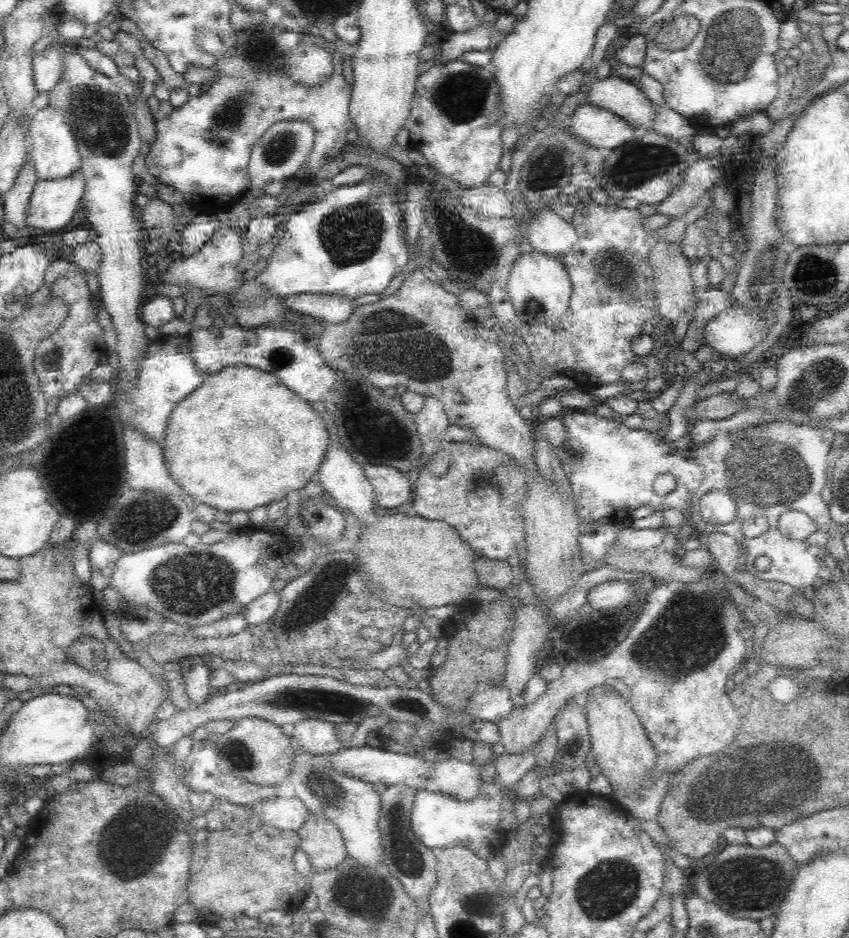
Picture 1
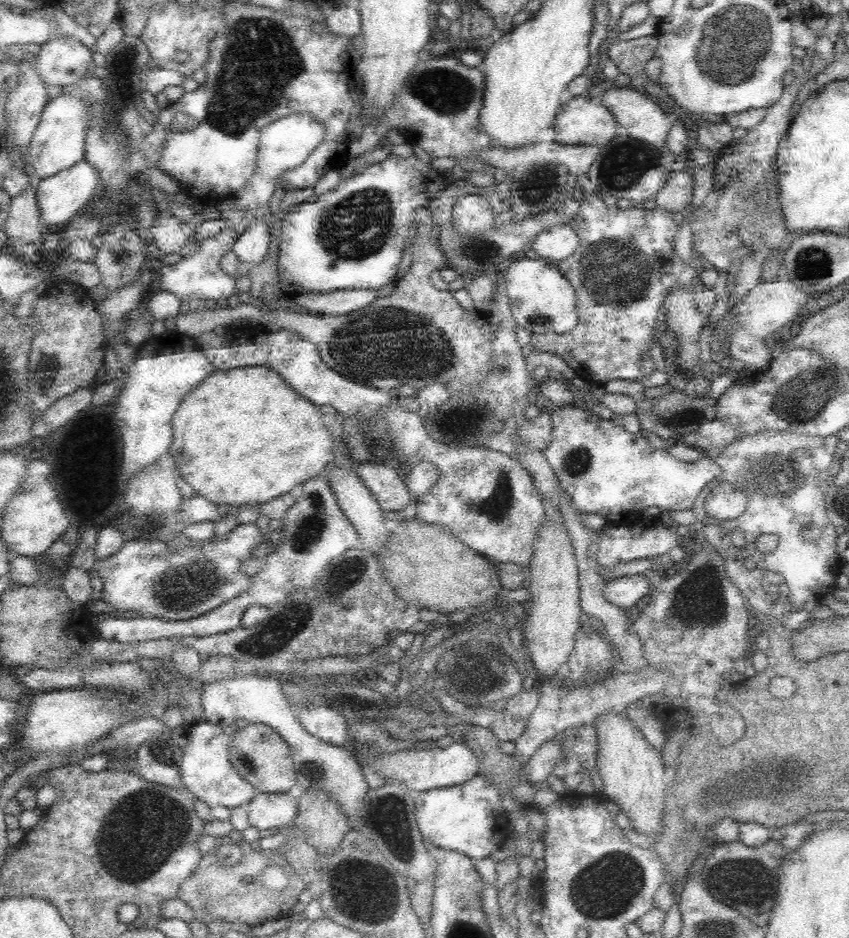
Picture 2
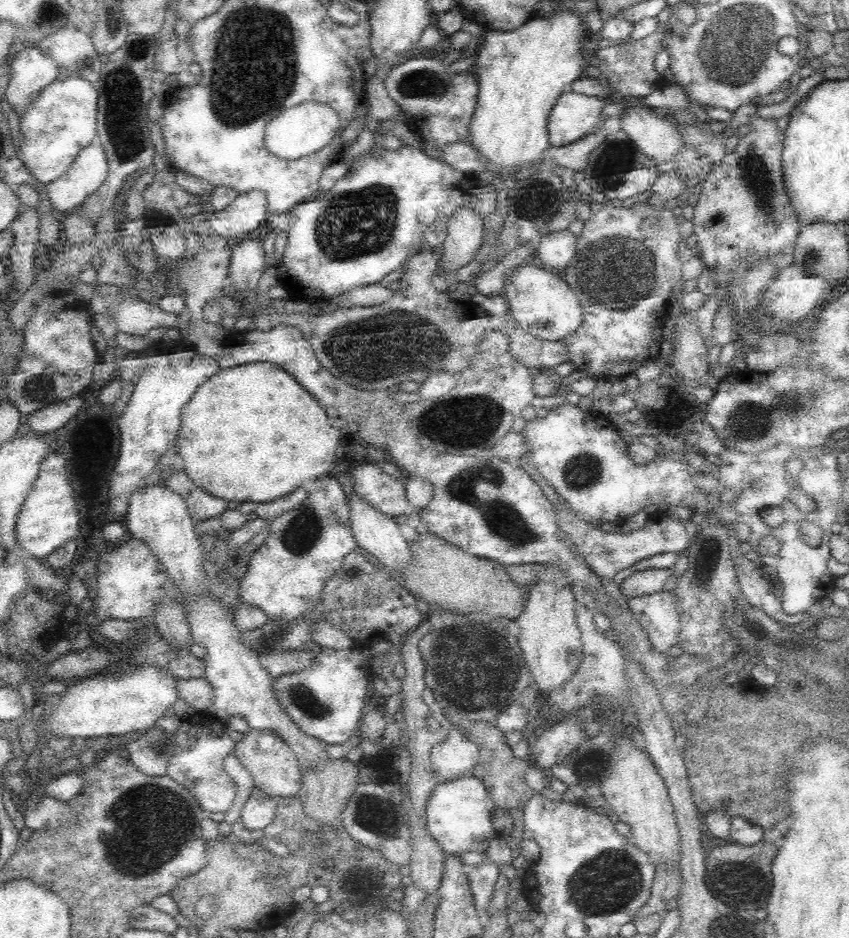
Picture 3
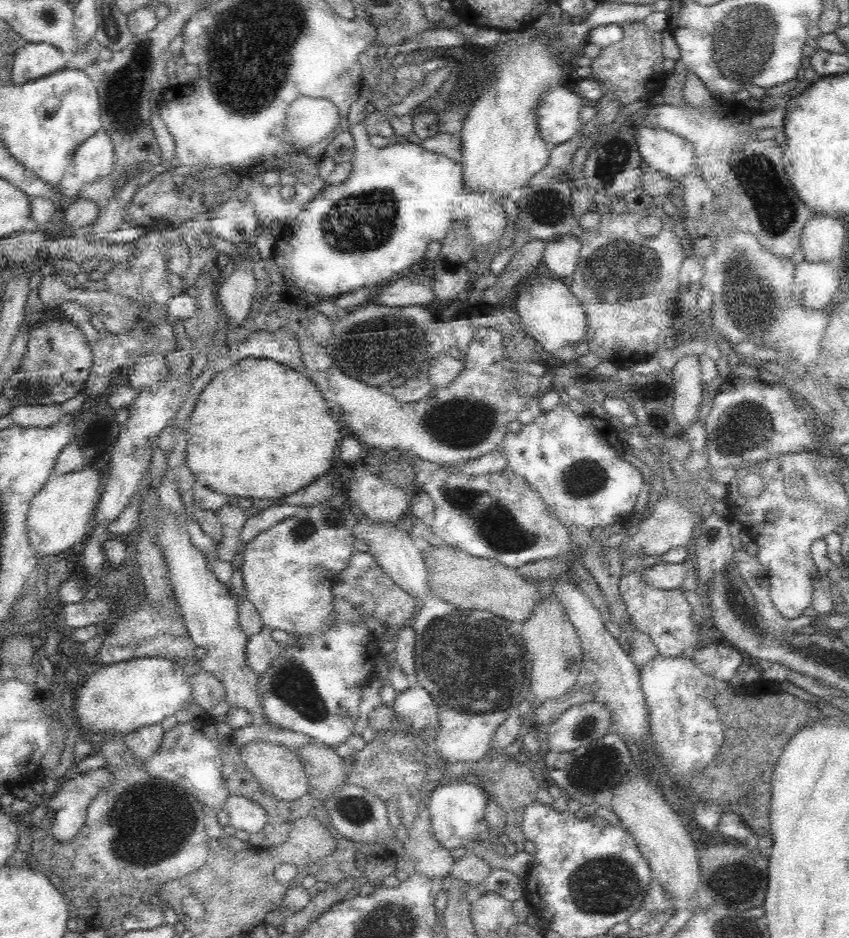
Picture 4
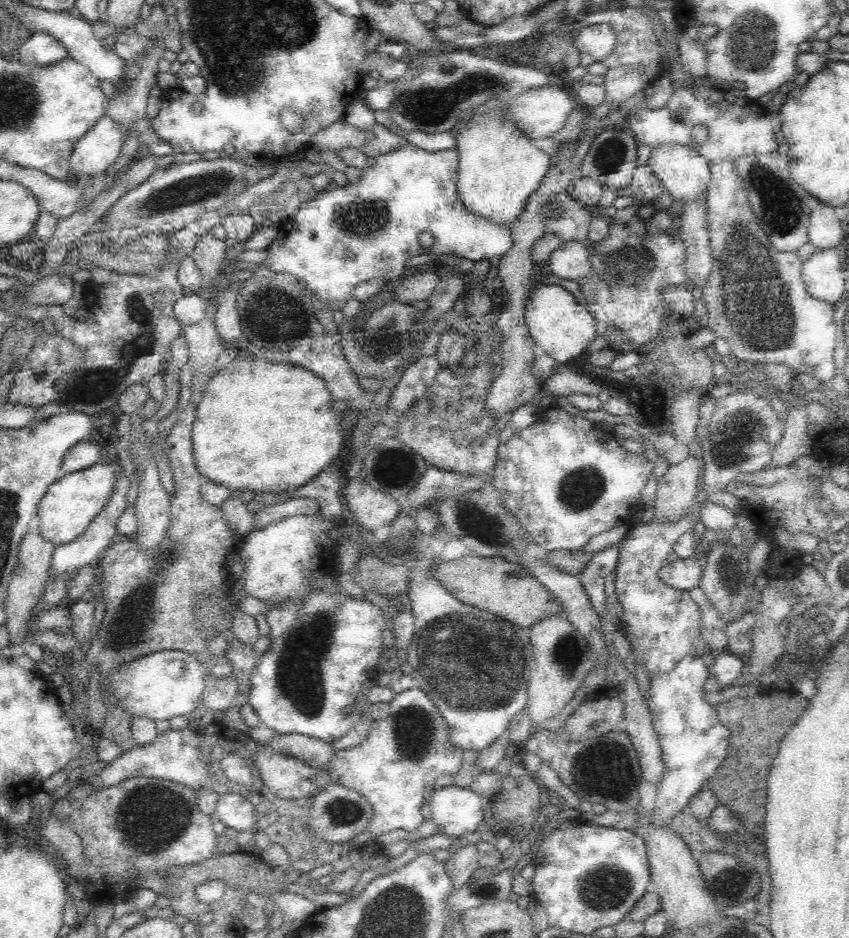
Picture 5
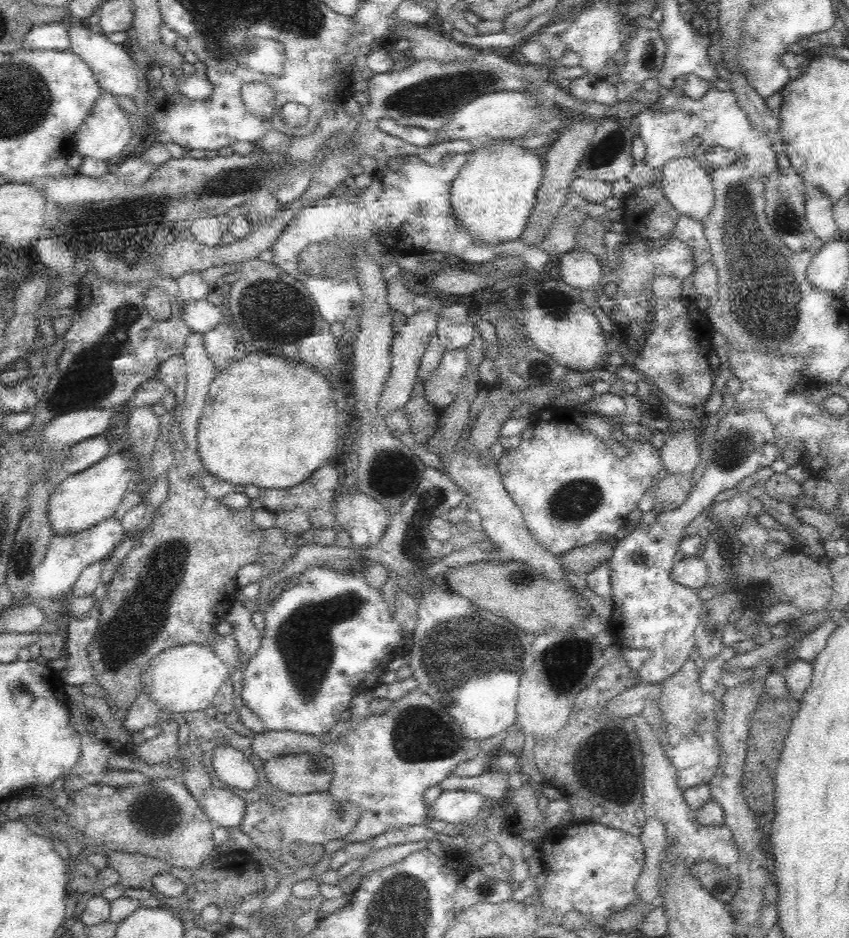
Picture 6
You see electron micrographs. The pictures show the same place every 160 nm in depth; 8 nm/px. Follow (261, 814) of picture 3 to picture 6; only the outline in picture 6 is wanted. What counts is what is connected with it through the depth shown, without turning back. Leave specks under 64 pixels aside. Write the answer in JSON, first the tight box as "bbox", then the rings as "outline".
{"bbox":[201,787,247,831],"outline":[[[212,787],[201,798],[201,807],[215,827],[230,831],[241,825],[247,802],[233,788]]]}

